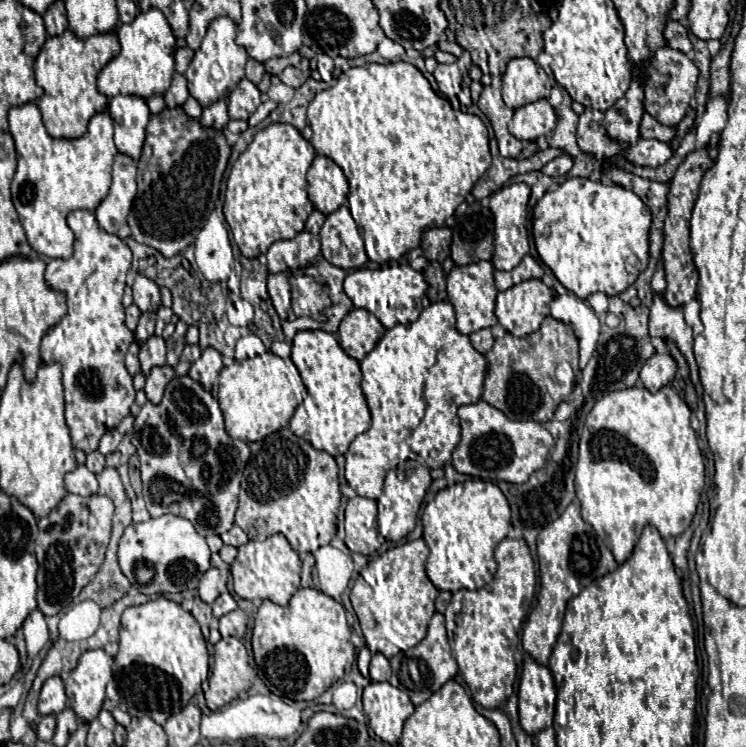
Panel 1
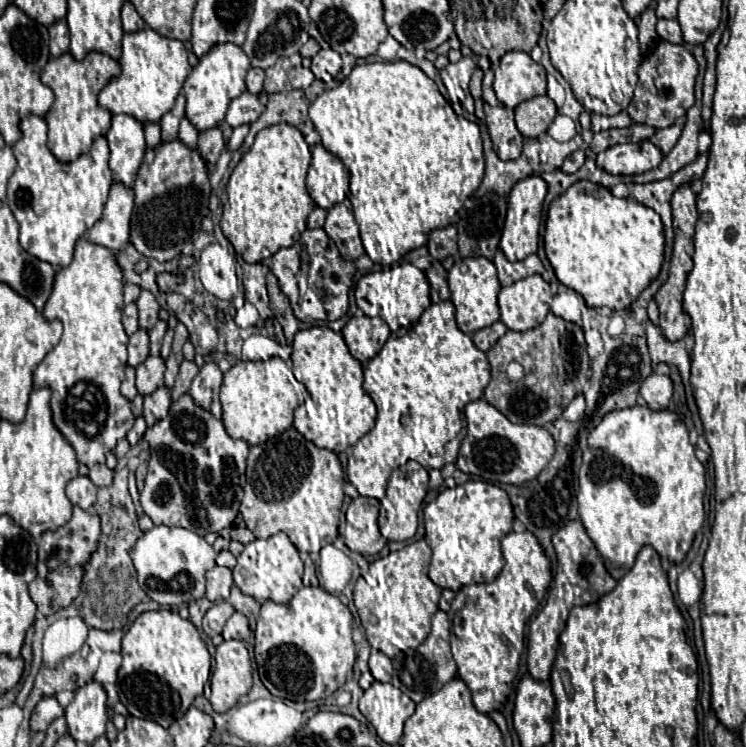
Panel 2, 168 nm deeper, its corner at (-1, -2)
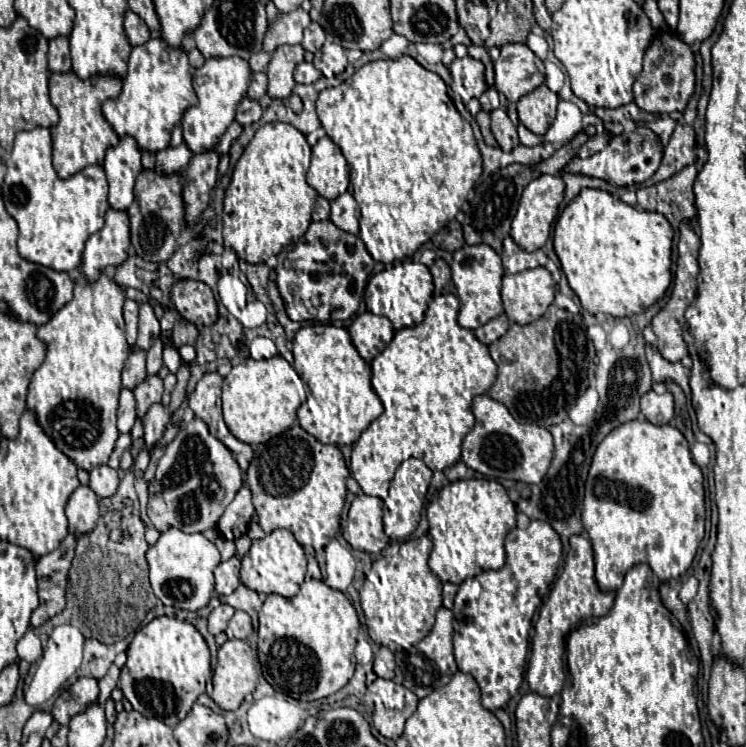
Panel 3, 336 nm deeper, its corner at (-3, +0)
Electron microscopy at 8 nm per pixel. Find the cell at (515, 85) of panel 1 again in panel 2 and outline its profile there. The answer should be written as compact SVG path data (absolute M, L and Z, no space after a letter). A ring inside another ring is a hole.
M509 51L501 57L499 67L495 69L493 89L497 93L497 99L505 107L513 109L527 99L545 95L545 69L541 63L535 63L529 53Z

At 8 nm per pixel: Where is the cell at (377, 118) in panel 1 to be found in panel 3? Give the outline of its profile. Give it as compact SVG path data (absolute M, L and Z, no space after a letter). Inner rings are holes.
M403 55L399 59L371 61L361 69L357 69L353 77L343 81L339 87L323 89L317 97L317 117L323 129L327 131L329 139L343 151L351 167L353 195L343 193L335 201L331 201L331 221L339 229L351 235L359 233L359 223L361 223L359 237L363 239L367 251L377 262L390 264L413 255L443 225L455 219L457 211L467 201L467 195L473 189L475 181L481 177L481 155L483 155L485 177L493 175L495 171L511 163L537 167L549 155L549 147L545 147L543 143L535 147L519 145L511 153L501 153L499 147L485 145L477 127L475 127L475 135L477 135L477 143L475 143L471 123L461 116L447 94L447 87L437 73L427 71L413 57Z

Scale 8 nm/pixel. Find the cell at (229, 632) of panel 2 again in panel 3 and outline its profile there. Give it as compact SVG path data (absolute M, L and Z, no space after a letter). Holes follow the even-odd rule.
M235 611L233 619L229 621L227 635L229 637L235 637L235 639L247 639L251 635L251 631L253 631L251 617L245 611Z

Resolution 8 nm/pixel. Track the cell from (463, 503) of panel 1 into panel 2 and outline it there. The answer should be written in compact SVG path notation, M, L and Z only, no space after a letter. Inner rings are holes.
M485 481L445 489L423 509L424 539L433 549L429 577L435 585L459 591L471 583L491 583L503 569L501 539L511 531L513 507L507 493Z

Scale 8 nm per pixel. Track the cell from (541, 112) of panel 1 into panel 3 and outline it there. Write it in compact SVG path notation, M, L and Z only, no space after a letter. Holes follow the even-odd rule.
M547 85L537 87L535 91L523 95L517 101L519 121L535 135L543 135L555 119L557 101L559 101L557 95L553 91L549 91Z

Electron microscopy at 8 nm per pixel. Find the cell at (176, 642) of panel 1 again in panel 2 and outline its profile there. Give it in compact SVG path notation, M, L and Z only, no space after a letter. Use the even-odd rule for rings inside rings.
M147 611L141 617L137 617L123 637L121 655L123 655L123 665L117 677L117 691L121 703L127 707L127 711L133 717L155 721L165 729L187 713L193 699L197 695L203 695L203 687L209 681L211 657L203 639L199 637L195 625L189 619L181 619L179 613L173 611Z

